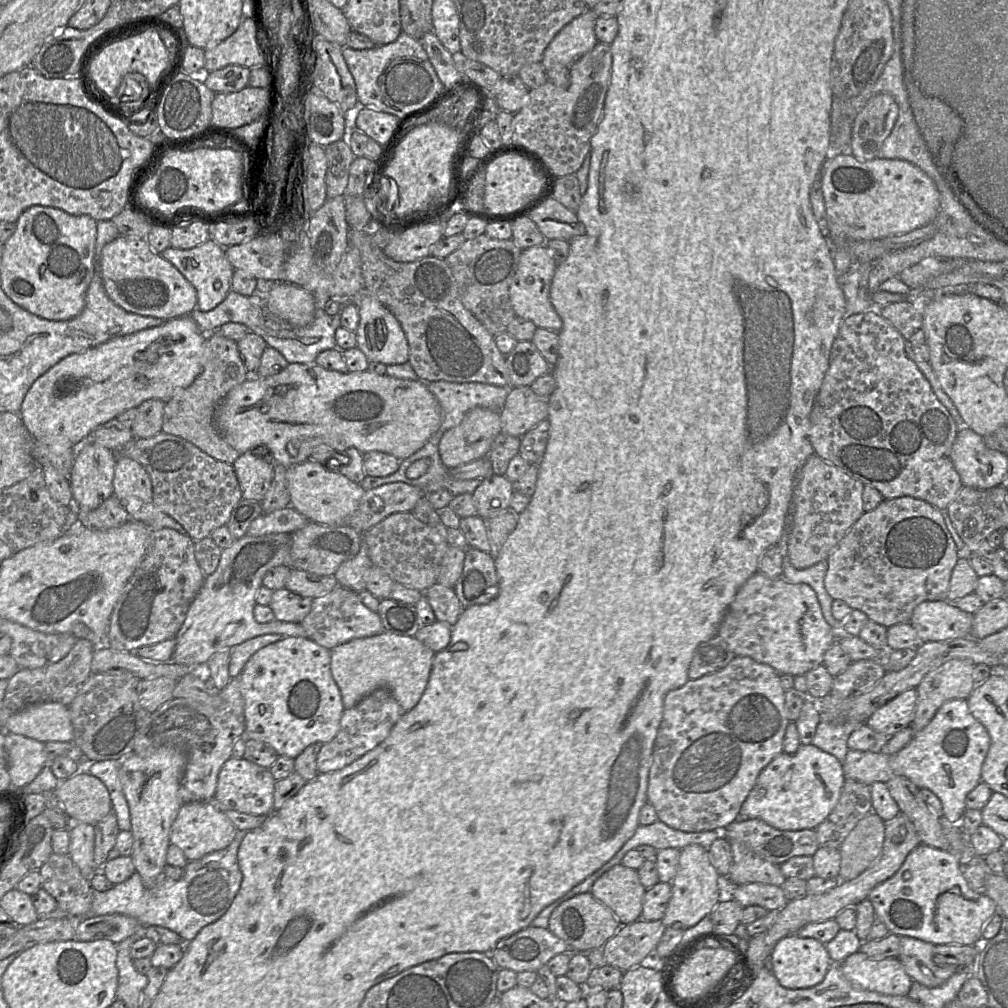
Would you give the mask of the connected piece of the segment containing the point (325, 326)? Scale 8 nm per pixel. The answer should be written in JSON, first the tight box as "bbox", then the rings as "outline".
{"bbox":[259,307,341,363],"outline":[[[317,307],[313,321],[304,327],[295,327],[289,323],[273,325],[273,330],[263,325],[259,336],[267,346],[279,351],[289,363],[314,363],[317,355],[328,349],[336,348],[335,331],[340,327],[341,310],[335,315],[328,315],[322,307]]]}

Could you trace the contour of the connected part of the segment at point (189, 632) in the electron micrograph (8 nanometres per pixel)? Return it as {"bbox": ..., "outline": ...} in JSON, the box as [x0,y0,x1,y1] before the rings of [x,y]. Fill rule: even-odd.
{"bbox":[172,533,307,671],"outline":[[[277,533],[262,536],[245,535],[222,550],[216,570],[205,577],[202,587],[191,602],[183,625],[174,637],[176,641],[172,661],[198,668],[199,671],[208,659],[216,652],[229,650],[242,642],[265,634],[280,634],[282,636],[307,637],[301,623],[274,620],[268,623],[258,623],[254,618],[254,606],[258,589],[262,586],[265,574],[280,565],[289,565],[291,534]]]}

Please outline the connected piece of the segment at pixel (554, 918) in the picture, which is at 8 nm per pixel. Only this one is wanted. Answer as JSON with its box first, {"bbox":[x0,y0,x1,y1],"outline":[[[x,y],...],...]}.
{"bbox":[548,893,627,953],"outline":[[[581,893],[581,894],[578,894],[574,897],[572,897],[571,899],[565,901],[564,903],[562,903],[558,908],[556,908],[553,911],[553,913],[551,914],[550,920],[549,920],[548,929],[553,934],[555,934],[557,937],[559,937],[560,939],[565,941],[572,952],[587,953],[593,949],[602,949],[602,947],[605,945],[605,943],[616,934],[616,932],[619,930],[621,925],[627,925],[627,924],[621,924],[620,921],[616,918],[616,916],[612,912],[612,910],[609,907],[607,907],[605,904],[600,902],[598,899],[596,899],[592,893]]]}

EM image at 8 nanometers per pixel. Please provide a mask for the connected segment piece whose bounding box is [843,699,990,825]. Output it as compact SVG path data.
M954 699L943 704L939 708L933 719L930 721L930 723L920 732L915 733L911 741L903 749L901 749L899 752L895 754L885 754L883 752L865 752L849 749L843 761L843 772L845 778L853 779L866 785L872 785L875 782L887 783L891 778L895 776L904 776L907 779L909 779L914 785L916 785L919 789L925 788L932 791L942 803L943 817L949 823L953 825L959 825L961 818L966 810L965 801L967 795L981 782L981 768L984 759L987 755L987 752L989 750L989 747L990 747L990 736L986 728L969 711L967 700Z

